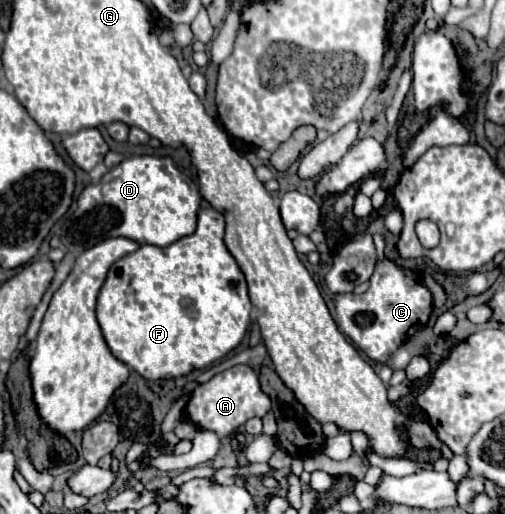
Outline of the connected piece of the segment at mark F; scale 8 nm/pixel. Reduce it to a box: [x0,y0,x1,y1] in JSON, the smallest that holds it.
[97,207,253,379]

